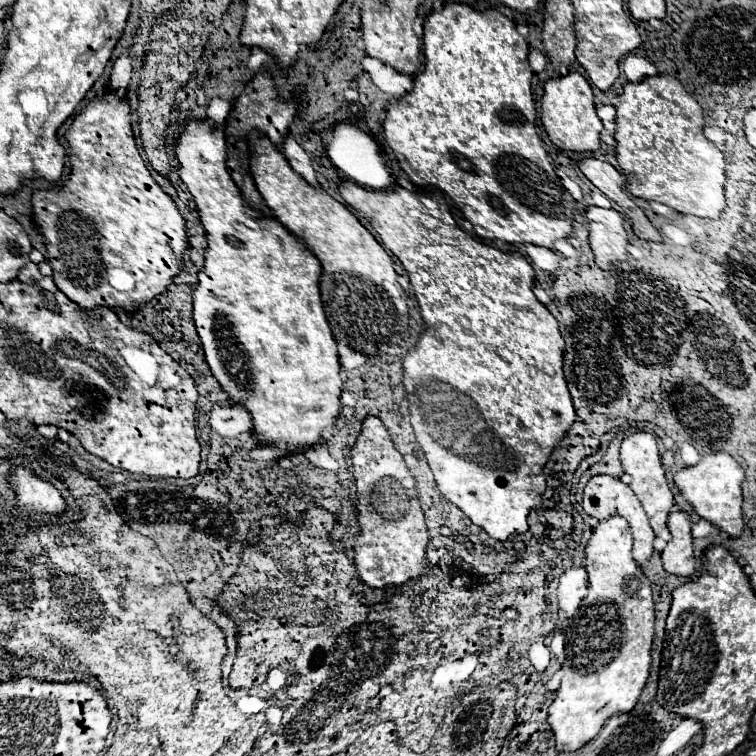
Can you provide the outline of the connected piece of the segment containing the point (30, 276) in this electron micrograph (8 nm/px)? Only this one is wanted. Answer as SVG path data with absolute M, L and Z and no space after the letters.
M34 262L26 264L26 266L20 270L20 274L18 274L18 280L24 282L24 284L30 284L30 282L36 284L40 278L42 278L42 274L40 274L40 270L38 270L38 266L36 266Z

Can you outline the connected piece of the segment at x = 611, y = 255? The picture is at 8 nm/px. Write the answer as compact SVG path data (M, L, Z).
M598 206L586 208L590 220L590 246L596 256L596 264L602 270L612 270L616 264L628 260L628 232L624 230L624 218L616 210Z

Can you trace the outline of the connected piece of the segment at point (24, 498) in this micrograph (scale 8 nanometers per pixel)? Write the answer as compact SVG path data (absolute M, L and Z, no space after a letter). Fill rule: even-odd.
M14 468L10 476L10 484L14 486L14 492L18 496L18 504L20 504L18 514L42 512L42 514L56 516L62 514L66 506L60 492L52 484L40 480L28 468Z

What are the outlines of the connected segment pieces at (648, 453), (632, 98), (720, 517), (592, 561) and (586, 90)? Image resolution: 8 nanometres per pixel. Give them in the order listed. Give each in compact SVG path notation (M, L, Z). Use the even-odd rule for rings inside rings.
M636 432L636 434L626 436L622 446L620 446L620 460L622 460L624 472L632 476L630 488L636 492L638 500L642 502L656 536L666 540L666 542L672 540L672 534L666 526L666 520L668 520L668 514L674 506L674 496L672 496L672 492L668 488L668 482L666 482L666 476L664 476L664 468L662 468L662 460L660 460L660 452L658 452L658 444L656 444L654 434Z
M656 74L644 78L642 82L628 82L620 104L616 106L616 160L626 174L628 192L636 198L662 202L682 214L692 214L700 218L718 218L720 200L724 200L726 188L726 162L722 152L704 136L704 114L700 104L684 90L684 86L674 76Z
M716 452L710 456L704 456L696 466L684 468L676 472L674 482L678 490L682 492L684 500L690 502L694 512L708 520L710 524L718 526L732 538L738 538L742 534L742 480L744 480L744 470L740 464L726 452Z
M622 516L600 520L586 546L586 572L590 578L590 592L582 600L582 606L566 622L566 660L562 664L562 686L550 706L548 724L552 726L556 750L576 752L594 740L604 722L614 714L628 714L638 702L652 664L652 640L654 640L654 600L652 588L644 572L632 558L632 534Z
M570 72L562 78L550 78L544 84L544 96L540 106L540 120L550 136L550 140L562 150L574 152L596 152L600 148L602 120L596 114L594 94L588 80L580 72Z

